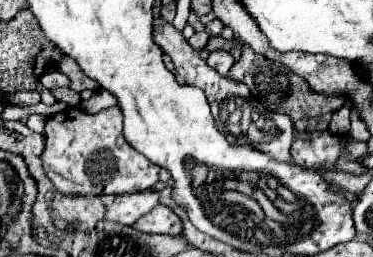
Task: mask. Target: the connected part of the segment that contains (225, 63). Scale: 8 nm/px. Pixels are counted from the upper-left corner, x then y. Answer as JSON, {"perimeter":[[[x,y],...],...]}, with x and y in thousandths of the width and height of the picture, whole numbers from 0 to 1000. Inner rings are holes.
{"perimeter":[[[574,198],[563,206],[558,237],[552,237],[574,276],[584,276],[595,300],[611,300],[617,261],[627,253],[627,222],[611,198]]]}

